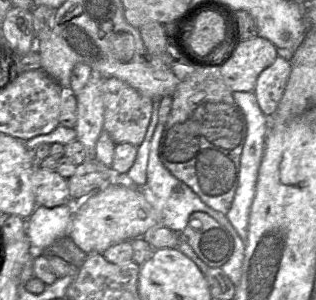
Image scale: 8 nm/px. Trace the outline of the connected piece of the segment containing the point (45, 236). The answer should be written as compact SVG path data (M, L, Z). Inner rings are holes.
M68 204L46 208L36 206L26 220L27 237L35 250L43 250L57 240L69 237L72 222L71 209Z

